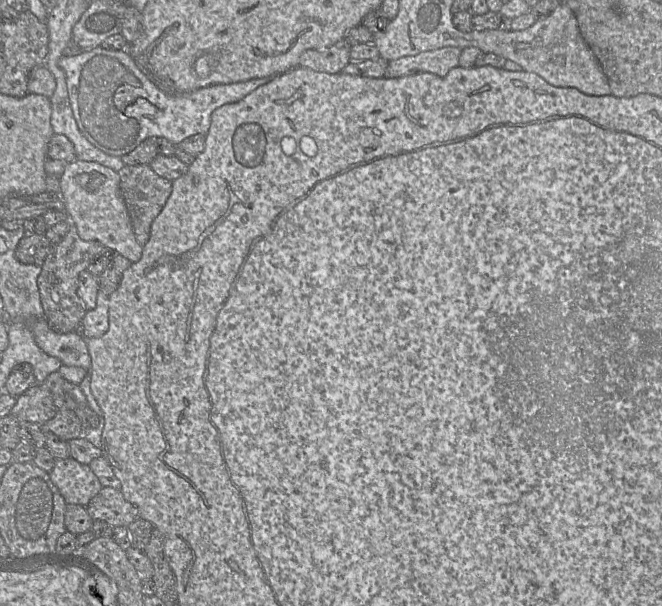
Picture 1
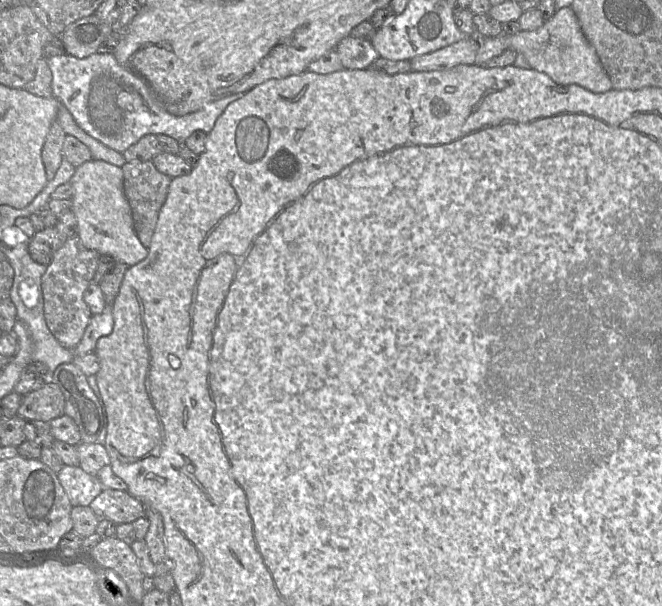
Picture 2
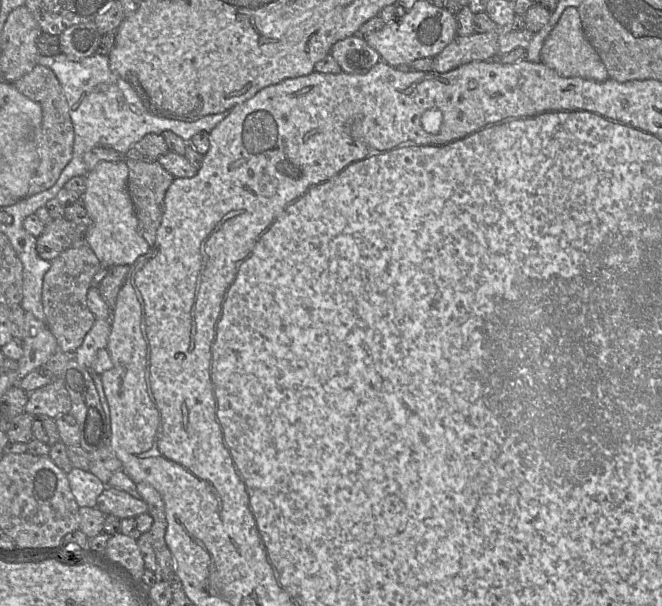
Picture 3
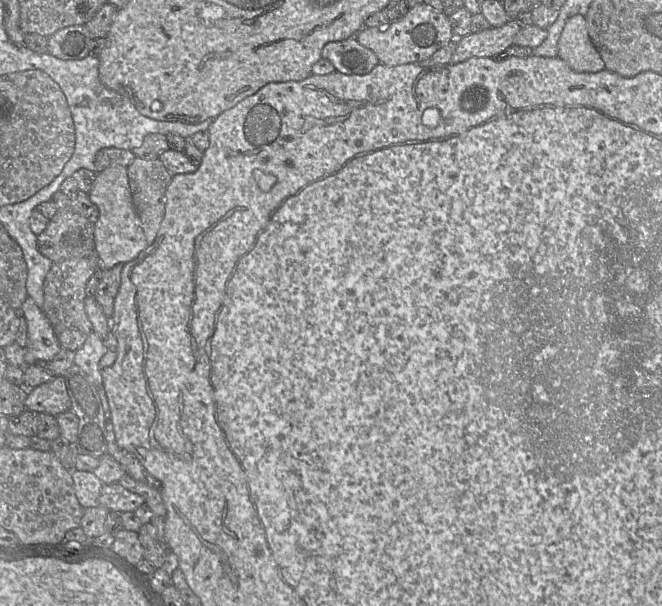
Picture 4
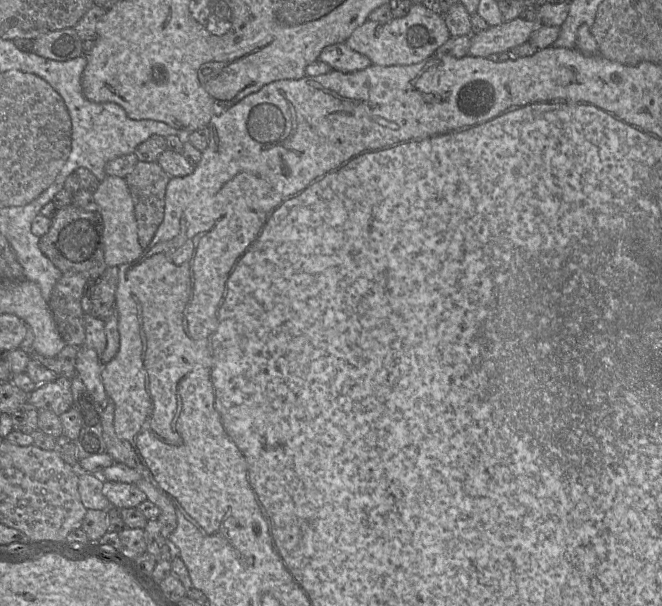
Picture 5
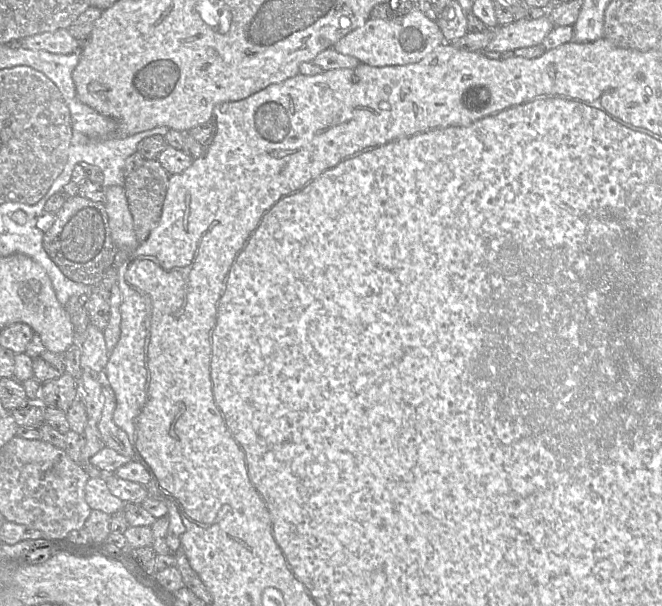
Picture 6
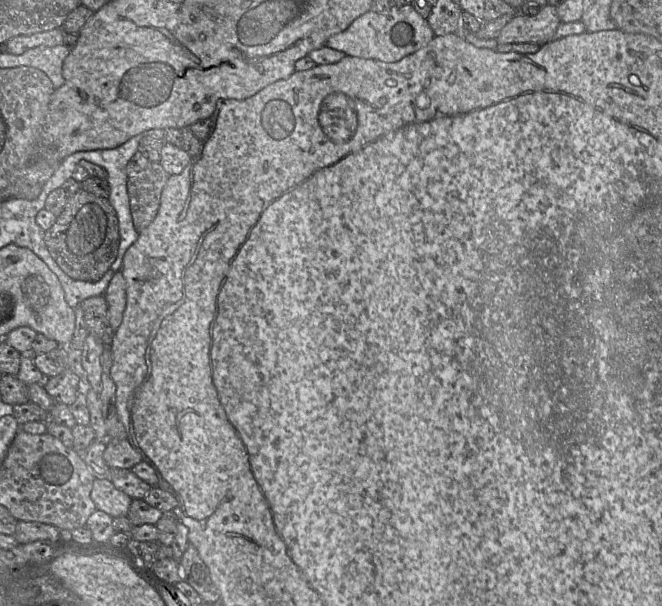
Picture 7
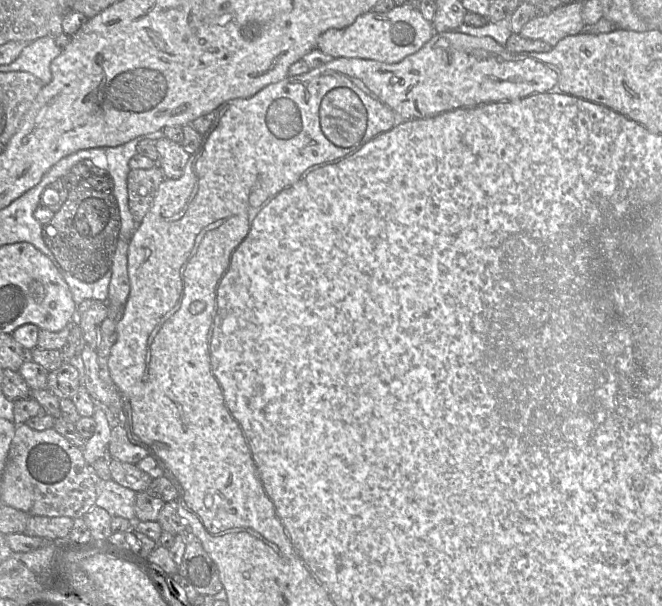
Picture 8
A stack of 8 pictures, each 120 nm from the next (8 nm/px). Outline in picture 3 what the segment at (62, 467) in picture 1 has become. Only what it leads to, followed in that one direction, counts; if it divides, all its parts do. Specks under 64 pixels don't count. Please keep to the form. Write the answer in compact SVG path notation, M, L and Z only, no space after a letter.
M72 468L67 473L70 490L79 507L96 507L97 498L101 495L106 484L101 482L89 470Z

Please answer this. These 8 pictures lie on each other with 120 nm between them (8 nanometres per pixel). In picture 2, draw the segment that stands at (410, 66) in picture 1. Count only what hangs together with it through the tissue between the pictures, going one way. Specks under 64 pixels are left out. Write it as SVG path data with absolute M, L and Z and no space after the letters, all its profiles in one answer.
M468 36L454 44L410 60L413 71L448 70L458 65L476 64L480 38Z

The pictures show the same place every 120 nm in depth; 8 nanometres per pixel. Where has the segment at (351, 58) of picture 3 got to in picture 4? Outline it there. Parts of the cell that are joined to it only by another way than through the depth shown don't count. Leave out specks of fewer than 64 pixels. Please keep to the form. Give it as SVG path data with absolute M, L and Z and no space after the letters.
M350 37L339 42L327 43L322 49L322 58L331 62L335 71L345 75L366 75L379 63L376 54L372 50L362 46L355 37Z

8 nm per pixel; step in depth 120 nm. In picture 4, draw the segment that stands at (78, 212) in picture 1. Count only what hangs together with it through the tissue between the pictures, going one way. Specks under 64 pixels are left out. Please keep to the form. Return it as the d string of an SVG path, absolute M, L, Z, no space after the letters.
M114 165L97 173L88 196L99 211L99 218L94 225L95 256L99 268L111 269L134 260L148 245L132 202L127 167Z

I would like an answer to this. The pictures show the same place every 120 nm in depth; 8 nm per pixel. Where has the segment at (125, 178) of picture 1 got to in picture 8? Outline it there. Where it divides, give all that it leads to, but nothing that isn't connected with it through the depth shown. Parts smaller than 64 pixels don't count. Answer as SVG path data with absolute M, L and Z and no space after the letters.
M161 168L130 170L127 177L128 205L136 225L139 225L154 202L159 185L164 180Z

